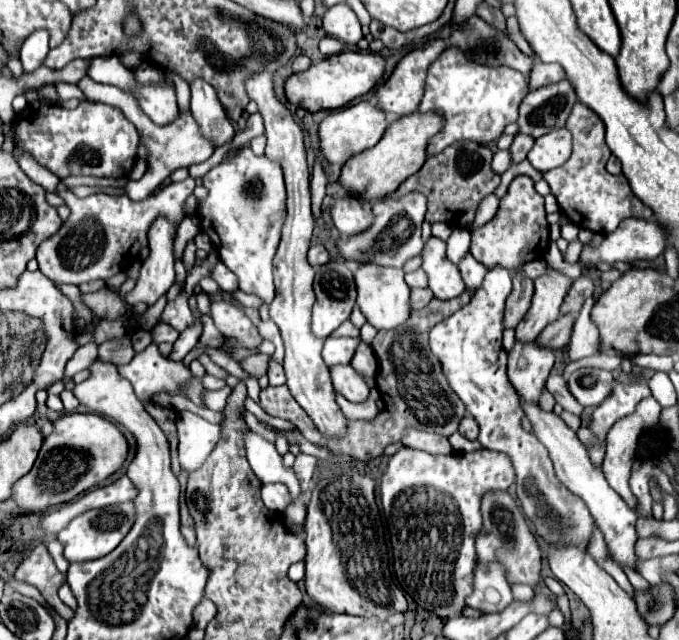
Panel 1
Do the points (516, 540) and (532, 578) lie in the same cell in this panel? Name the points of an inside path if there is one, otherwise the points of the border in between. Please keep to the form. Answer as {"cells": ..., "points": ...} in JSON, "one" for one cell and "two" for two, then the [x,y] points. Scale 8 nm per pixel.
{"cells":"one","points":[[524,559]]}

